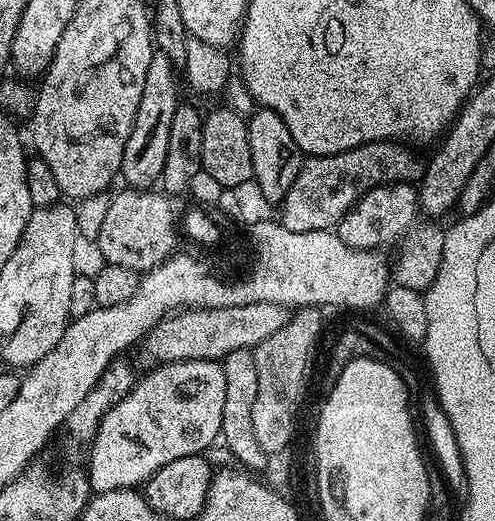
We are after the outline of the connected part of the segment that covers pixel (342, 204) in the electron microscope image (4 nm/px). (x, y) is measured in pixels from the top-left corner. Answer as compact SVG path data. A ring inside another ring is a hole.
M395 139L379 140L338 154L308 156L300 165L294 186L286 190L286 198L278 205L280 223L286 226L286 230L326 232L335 229L345 214L370 190L383 184L419 181L424 175L424 164L407 146L407 143Z

